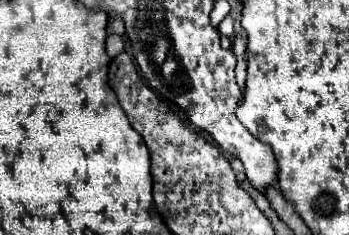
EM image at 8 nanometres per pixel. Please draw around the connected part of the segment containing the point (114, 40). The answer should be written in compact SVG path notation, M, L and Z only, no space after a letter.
M116 33L108 35L106 51L108 51L108 55L110 55L110 57L116 57L118 53L122 53L122 51L124 51L124 39L122 39L120 35L116 35Z

